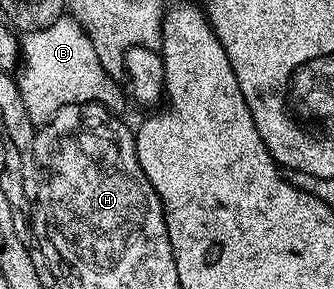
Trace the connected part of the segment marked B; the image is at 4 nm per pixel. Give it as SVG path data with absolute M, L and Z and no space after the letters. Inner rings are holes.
M60 18L53 26L45 26L26 37L25 59L17 79L21 98L25 98L25 110L29 110L29 118L37 126L46 124L53 113L70 104L104 104L116 114L122 113L122 108L129 104L121 84L105 72L97 60L93 42L74 18Z

